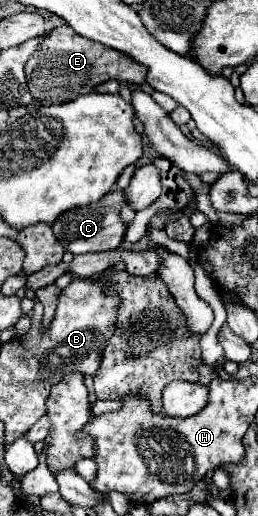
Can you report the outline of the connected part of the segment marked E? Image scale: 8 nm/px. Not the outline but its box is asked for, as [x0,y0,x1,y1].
[26,25,148,105]

